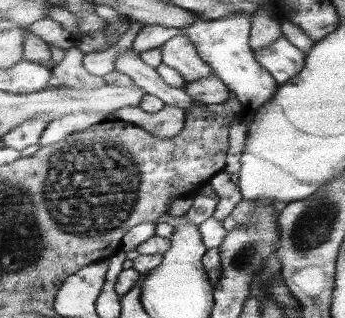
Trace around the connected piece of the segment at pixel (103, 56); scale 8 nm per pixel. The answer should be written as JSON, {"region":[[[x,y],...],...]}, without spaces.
{"region":[[[134,21],[130,24],[130,29],[121,35],[121,38],[114,44],[110,45],[107,50],[100,50],[97,52],[90,52],[84,58],[85,68],[92,73],[92,75],[108,75],[116,70],[116,60],[119,59],[125,51],[133,47],[136,35],[140,33],[140,29],[145,24],[139,21]]]}

